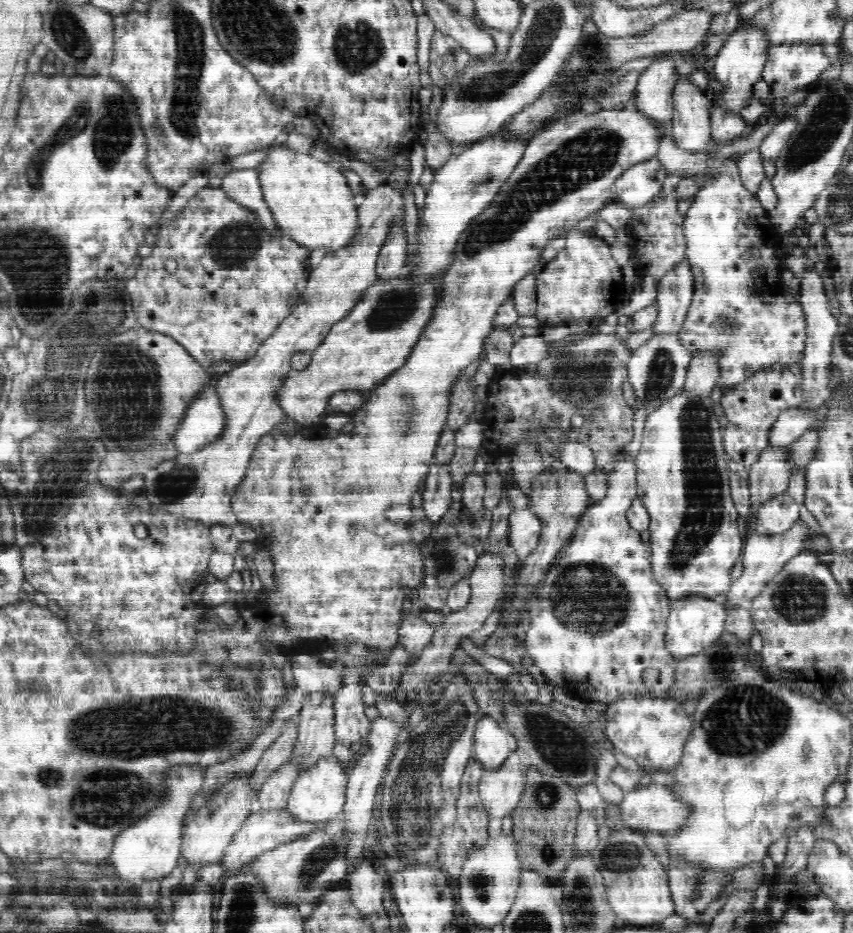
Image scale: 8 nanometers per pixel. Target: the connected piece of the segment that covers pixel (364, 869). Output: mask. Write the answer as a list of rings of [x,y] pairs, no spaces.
[[[370,863],[354,866],[348,873],[348,890],[352,904],[362,912],[370,914],[384,900],[384,872],[378,872]]]

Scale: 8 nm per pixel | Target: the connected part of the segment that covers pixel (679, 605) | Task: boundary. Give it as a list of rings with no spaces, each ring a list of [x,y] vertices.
[[[690,596],[690,598],[682,598],[672,603],[665,632],[667,652],[679,661],[706,651],[706,648],[710,648],[725,634],[726,618],[727,610],[724,604],[714,599]]]

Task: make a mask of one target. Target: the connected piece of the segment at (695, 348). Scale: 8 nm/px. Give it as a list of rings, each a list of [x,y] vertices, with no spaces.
[[[670,52],[669,54],[662,53],[662,55],[665,56],[656,59],[648,68],[644,70],[642,74],[640,74],[638,84],[635,88],[633,98],[629,102],[629,106],[631,108],[638,109],[638,111],[644,112],[646,115],[649,115],[650,117],[654,117],[654,119],[656,119],[656,123],[658,123],[658,127],[660,127],[660,131],[662,131],[662,140],[660,142],[659,151],[655,157],[661,161],[661,164],[666,169],[667,174],[680,174],[680,176],[682,176],[682,179],[692,179],[693,177],[698,177],[699,175],[712,175],[710,182],[704,182],[704,184],[700,186],[700,190],[692,199],[692,204],[685,214],[686,218],[683,221],[683,235],[687,241],[687,252],[685,253],[685,258],[687,260],[687,264],[691,266],[690,272],[691,278],[693,280],[694,296],[687,313],[687,318],[684,320],[682,328],[679,330],[678,336],[679,342],[682,343],[682,346],[686,347],[686,350],[689,352],[689,354],[708,354],[708,352],[717,354],[715,362],[718,362],[719,366],[718,379],[720,379],[720,386],[722,386],[722,390],[724,390],[726,394],[730,394],[730,392],[734,392],[734,390],[738,388],[738,385],[742,384],[744,380],[754,377],[756,374],[764,372],[764,370],[770,370],[770,368],[773,368],[776,366],[776,364],[800,364],[801,360],[804,359],[805,344],[808,340],[806,331],[807,314],[805,313],[803,304],[798,304],[798,302],[790,302],[790,306],[788,306],[788,302],[786,302],[786,284],[782,282],[781,273],[785,269],[783,266],[783,260],[788,256],[788,253],[785,252],[784,244],[779,244],[783,242],[785,234],[776,232],[776,229],[774,229],[772,221],[770,220],[769,213],[764,208],[762,208],[762,205],[760,204],[756,194],[751,194],[746,188],[744,188],[740,180],[737,164],[734,163],[730,157],[710,155],[710,148],[709,153],[706,153],[706,150],[704,150],[691,154],[684,150],[679,150],[678,147],[674,146],[674,142],[671,142],[673,90],[677,76],[680,74],[677,70],[678,62],[676,62],[678,61],[678,55],[674,52]]]

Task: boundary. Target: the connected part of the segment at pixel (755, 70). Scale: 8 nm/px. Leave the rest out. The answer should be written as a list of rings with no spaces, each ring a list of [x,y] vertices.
[[[744,28],[736,34],[730,36],[726,40],[726,44],[714,57],[714,72],[716,72],[716,80],[720,80],[724,84],[724,94],[722,94],[722,104],[724,104],[725,112],[735,114],[742,106],[746,106],[746,100],[752,96],[752,84],[763,78],[763,68],[767,60],[767,49],[772,44],[767,42],[765,34],[761,34],[759,30],[753,28]]]

